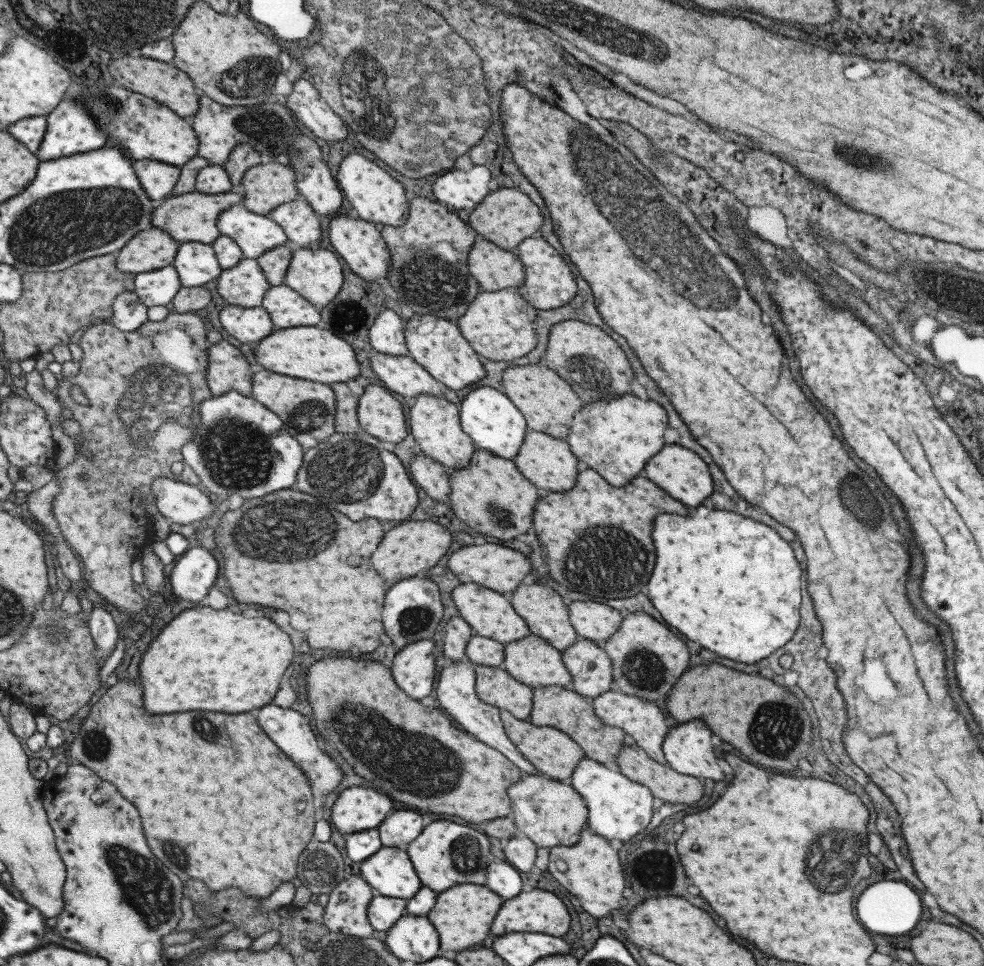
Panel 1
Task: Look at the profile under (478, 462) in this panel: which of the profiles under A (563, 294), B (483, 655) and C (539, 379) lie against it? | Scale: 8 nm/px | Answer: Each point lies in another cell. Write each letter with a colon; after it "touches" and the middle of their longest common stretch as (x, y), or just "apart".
A: apart
B: apart
C: apart

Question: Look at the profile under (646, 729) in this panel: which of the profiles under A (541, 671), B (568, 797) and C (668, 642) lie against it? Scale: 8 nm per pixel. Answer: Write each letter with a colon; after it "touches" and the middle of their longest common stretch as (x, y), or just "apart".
A: apart
B: apart
C: touches (633, 695)

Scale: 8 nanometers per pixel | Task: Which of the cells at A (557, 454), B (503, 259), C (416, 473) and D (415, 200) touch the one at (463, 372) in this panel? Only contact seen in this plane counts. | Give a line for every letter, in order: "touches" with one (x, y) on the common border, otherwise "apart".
A: apart
B: apart
C: apart
D: touches (435, 316)

